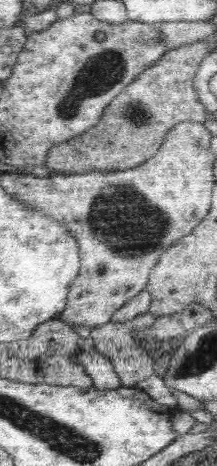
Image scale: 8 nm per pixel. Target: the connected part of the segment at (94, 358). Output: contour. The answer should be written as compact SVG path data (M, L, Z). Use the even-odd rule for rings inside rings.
M80 351L74 360L84 366L86 374L93 379L96 389L108 390L122 387L120 376L115 372L112 362L98 351Z

